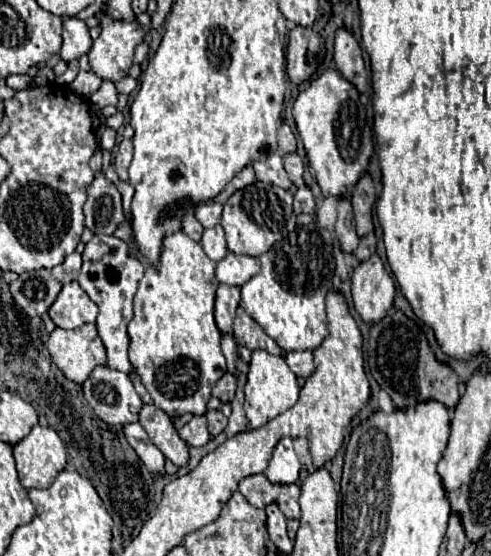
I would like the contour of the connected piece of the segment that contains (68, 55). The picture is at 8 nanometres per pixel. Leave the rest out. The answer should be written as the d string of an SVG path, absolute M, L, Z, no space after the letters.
M67 18L63 22L63 48L59 56L65 62L71 62L87 54L89 48L91 48L91 36L87 24L79 18Z

